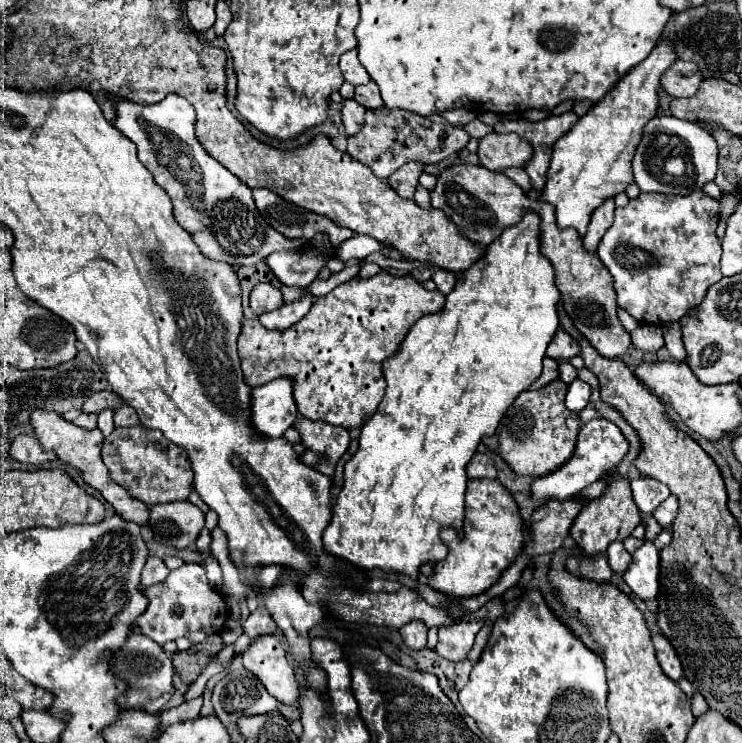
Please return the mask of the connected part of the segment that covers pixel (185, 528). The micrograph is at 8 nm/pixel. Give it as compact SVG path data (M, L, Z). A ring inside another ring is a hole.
M189 501L153 505L149 527L159 545L185 549L197 541L205 527L205 515Z

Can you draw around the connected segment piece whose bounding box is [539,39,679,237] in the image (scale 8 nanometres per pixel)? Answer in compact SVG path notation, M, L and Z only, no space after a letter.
M661 39L645 61L621 77L621 83L617 83L617 87L613 87L605 99L595 103L569 133L555 141L547 183L539 199L555 207L559 229L575 227L579 237L583 237L587 233L591 213L615 195L625 193L625 189L635 183L631 171L635 149L641 143L643 127L659 111L661 75L677 59L675 41Z

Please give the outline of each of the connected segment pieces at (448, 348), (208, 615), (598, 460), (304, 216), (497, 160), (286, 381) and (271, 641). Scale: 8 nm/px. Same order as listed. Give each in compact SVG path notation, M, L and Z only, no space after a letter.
M529 211L523 217L521 223L505 229L499 235L497 241L493 241L491 245L485 247L485 255L481 255L481 259L477 259L477 263L473 263L467 271L463 271L457 277L453 291L445 299L445 307L441 311L433 313L433 315L425 315L423 319L419 319L409 329L405 339L399 343L399 349L395 351L395 355L385 359L385 363L383 363L383 373L385 373L385 381L387 381L385 397L377 407L379 411L361 429L357 453L345 463L345 485L335 499L333 519L323 533L325 551L329 551L331 555L337 555L339 559L345 559L345 561L349 561L355 567L361 567L365 571L379 567L387 573L407 573L413 579L417 579L419 565L435 563L435 561L441 561L441 559L447 557L447 547L445 547L445 543L441 541L441 535L439 535L445 527L453 527L459 537L463 535L463 527L461 527L463 525L463 495L465 495L465 489L467 489L465 467L471 461L471 457L475 455L481 439L491 437L497 431L497 425L499 425L503 413L513 405L517 395L521 391L525 391L537 379L537 375L541 375L541 361L545 357L545 349L547 349L549 341L553 339L553 335L559 327L557 303L559 303L561 297L555 297L553 267L551 267L549 259L541 255L541 251L539 251L541 241L539 239L541 239L541 217L535 211Z
M185 563L177 571L171 571L169 579L165 579L165 583L145 587L143 591L149 599L149 607L147 607L145 615L141 615L141 619L137 619L137 627L141 629L143 635L151 637L159 645L163 645L165 641L171 641L171 639L175 641L179 637L185 637L193 645L197 645L197 643L205 641L209 635L221 633L221 629L225 627L225 621L229 617L229 609L227 609L227 601L225 601L223 593L209 585L205 567L197 565L197 563Z
M593 419L581 427L573 459L569 459L565 467L559 467L559 471L553 471L553 475L535 479L535 483L531 485L531 493L535 499L559 499L559 501L571 499L577 493L581 493L585 487L595 483L597 479L609 475L625 459L627 451L629 451L629 441L615 423L607 419Z
M253 189L253 199L263 215L263 219L287 239L313 239L313 235L323 233L329 237L333 247L339 247L343 241L351 239L355 233L345 227L337 227L333 219L317 215L313 211L301 209L269 189Z
M491 131L479 141L477 149L479 163L491 171L501 171L505 167L523 167L529 155L533 155L529 143L513 133L503 135Z
M277 377L253 389L253 427L265 437L281 437L297 421L293 379Z
M259 635L241 655L245 669L257 675L265 689L283 705L295 705L301 699L295 669L287 661L287 651L275 635Z

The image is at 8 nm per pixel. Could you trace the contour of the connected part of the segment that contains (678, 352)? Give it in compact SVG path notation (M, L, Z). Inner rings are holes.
M669 323L669 327L663 327L663 337L665 337L665 347L669 349L671 357L675 361L685 361L687 353L681 341L681 331L679 331L679 323Z

